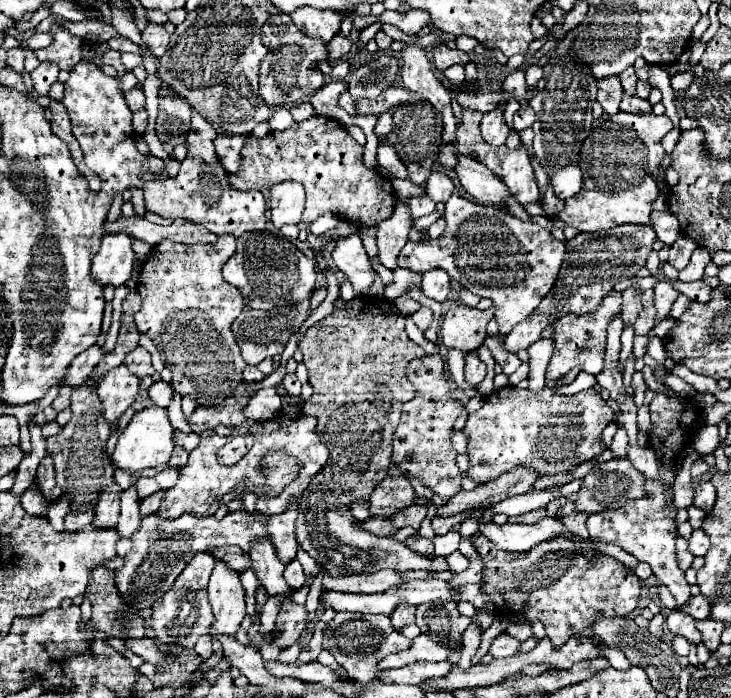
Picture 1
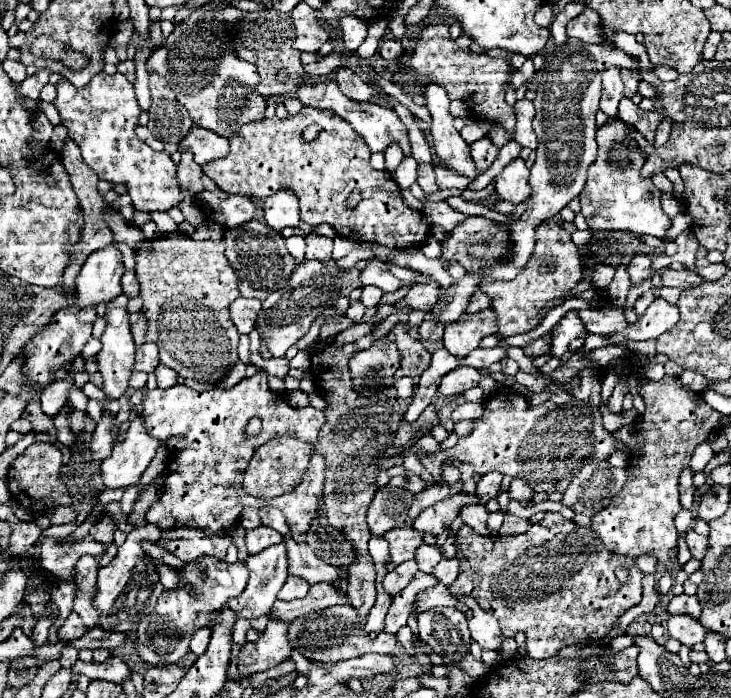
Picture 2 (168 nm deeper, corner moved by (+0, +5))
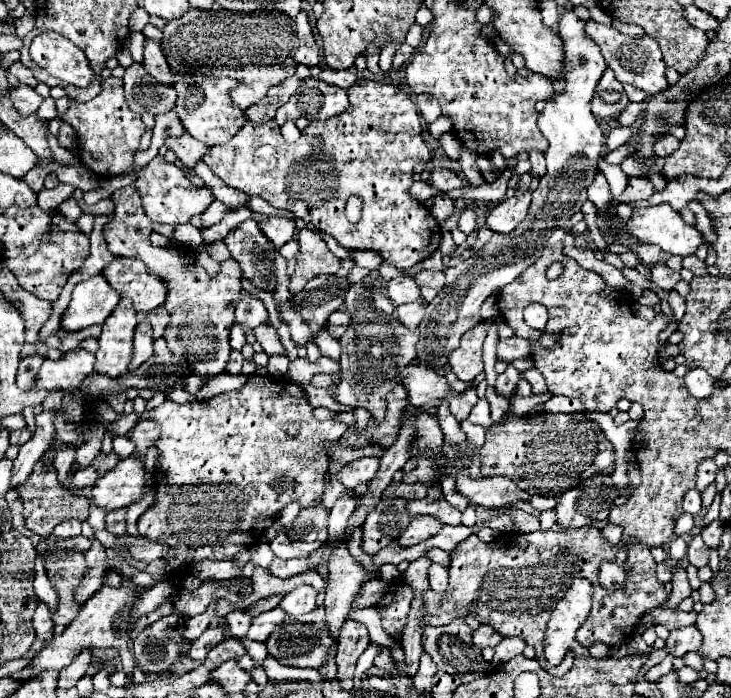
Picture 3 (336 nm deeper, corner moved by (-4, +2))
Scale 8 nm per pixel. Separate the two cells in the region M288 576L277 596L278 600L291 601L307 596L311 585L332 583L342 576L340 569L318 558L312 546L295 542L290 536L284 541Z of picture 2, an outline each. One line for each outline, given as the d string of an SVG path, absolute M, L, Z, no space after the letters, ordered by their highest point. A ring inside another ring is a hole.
M290 536L284 541L288 575L300 576L310 585L332 583L342 576L340 569L318 558L312 546L306 542L295 542Z
M288 575L283 588L279 591L277 599L286 601L301 599L307 596L310 588L311 585L303 577Z

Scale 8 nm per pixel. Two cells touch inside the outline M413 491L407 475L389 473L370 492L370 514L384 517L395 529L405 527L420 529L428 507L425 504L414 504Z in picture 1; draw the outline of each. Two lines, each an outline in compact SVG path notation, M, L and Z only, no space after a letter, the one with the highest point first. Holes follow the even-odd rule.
M389 473L376 487L372 488L369 496L371 515L387 518L414 505L414 492L406 476Z
M414 504L401 511L392 513L385 520L391 523L395 529L413 527L413 529L418 530L420 529L421 521L426 518L427 508L425 504Z

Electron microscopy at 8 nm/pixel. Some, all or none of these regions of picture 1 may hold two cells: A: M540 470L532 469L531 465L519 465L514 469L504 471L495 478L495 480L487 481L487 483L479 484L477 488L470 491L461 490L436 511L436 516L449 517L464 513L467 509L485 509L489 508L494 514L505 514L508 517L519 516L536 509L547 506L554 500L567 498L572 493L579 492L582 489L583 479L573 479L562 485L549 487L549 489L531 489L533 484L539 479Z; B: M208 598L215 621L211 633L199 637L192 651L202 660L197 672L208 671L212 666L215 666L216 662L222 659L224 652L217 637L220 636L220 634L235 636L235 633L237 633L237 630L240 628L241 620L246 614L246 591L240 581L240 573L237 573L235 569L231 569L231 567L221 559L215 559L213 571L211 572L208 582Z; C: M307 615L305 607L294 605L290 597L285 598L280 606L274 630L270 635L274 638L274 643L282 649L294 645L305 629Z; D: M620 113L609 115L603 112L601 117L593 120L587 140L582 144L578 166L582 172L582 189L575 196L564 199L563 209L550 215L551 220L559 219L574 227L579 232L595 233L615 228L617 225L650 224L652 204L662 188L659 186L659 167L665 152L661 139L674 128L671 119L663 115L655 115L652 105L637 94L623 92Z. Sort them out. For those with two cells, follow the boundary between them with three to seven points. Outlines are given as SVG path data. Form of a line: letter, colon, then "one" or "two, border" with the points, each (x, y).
A: two, border (528, 490), (514, 496), (508, 496), (487, 507)
B: two, border (210, 634), (213, 652), (206, 659), (202, 660)
C: one
D: two, border (620, 112), (636, 112), (651, 112)

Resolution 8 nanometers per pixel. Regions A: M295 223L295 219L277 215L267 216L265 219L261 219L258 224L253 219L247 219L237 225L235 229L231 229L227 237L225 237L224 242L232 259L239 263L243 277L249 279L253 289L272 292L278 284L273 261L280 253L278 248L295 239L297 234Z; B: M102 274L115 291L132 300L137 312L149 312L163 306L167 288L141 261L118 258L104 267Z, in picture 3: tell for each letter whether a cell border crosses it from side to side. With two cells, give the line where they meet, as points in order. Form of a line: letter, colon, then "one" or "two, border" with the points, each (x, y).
A: two, border (258, 224), (258, 229), (277, 248)
B: one

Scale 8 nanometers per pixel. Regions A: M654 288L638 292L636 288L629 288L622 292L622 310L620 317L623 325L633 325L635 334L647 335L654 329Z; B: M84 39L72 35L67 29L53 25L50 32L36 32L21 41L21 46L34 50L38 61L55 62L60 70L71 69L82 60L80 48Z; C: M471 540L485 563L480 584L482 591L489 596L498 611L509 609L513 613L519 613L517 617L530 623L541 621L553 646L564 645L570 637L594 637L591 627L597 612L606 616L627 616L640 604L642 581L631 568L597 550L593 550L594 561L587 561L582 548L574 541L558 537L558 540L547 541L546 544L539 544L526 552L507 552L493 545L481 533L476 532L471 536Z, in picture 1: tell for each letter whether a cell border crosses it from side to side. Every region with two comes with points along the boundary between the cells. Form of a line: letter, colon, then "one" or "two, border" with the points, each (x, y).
A: two, border (642, 293), (642, 309), (638, 313), (634, 324)
B: two, border (50, 32), (51, 42), (47, 46), (34, 50)
C: one

